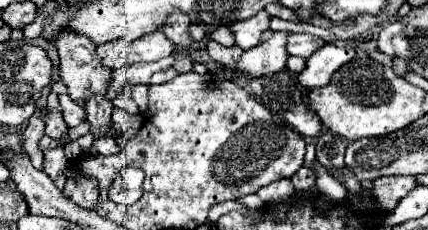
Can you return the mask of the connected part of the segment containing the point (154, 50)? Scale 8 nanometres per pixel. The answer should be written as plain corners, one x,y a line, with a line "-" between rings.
161,31
143,35
131,43
127,43
125,39
115,39
111,43
97,45
97,55
101,59
101,65
109,69
129,67
141,61
159,61
163,57
169,57
171,51
173,45

